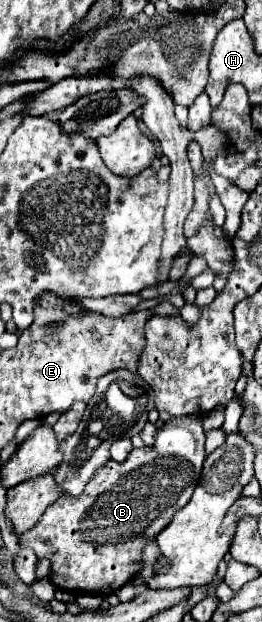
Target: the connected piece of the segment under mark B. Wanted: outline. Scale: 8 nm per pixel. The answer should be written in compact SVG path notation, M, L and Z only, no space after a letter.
M179 416L165 422L157 434L155 444L141 450L133 450L123 462L109 460L95 476L87 482L81 496L59 496L41 516L41 520L27 532L19 536L23 546L35 550L37 558L51 560L49 578L57 588L75 592L75 594L109 594L125 586L141 568L143 546L171 522L171 516L191 500L191 492L199 480L199 472L205 460L205 432L201 418L197 416Z

